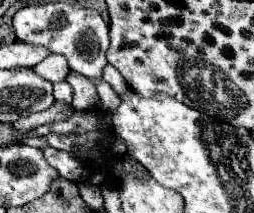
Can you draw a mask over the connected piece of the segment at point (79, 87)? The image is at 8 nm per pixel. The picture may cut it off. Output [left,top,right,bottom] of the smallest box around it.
[67,72,99,110]

